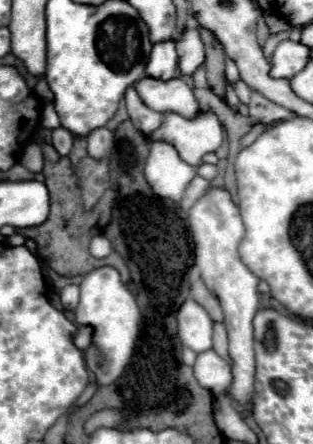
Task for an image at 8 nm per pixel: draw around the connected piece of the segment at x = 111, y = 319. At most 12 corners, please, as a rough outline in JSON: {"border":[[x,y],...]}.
{"border":[[119,270],[83,276],[77,324],[95,382],[115,382],[139,336],[139,306]]}

